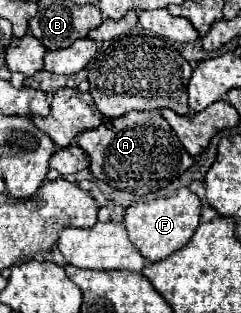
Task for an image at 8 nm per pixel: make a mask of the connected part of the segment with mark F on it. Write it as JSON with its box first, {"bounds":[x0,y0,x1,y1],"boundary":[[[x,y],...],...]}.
{"bounds":[123,188,201,262],"boundary":[[[189,188],[177,190],[171,198],[157,198],[151,202],[135,202],[125,210],[123,226],[135,248],[149,260],[159,262],[179,248],[183,248],[195,234],[201,222],[201,200]]]}

